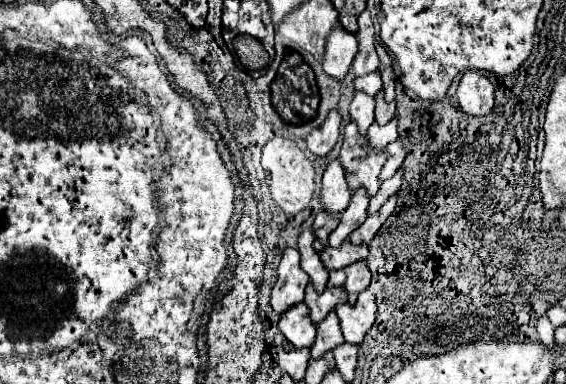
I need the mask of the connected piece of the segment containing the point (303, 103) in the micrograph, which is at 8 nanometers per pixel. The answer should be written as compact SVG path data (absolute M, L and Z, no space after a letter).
M296 50L284 52L284 58L278 66L276 80L272 82L272 104L274 104L276 112L282 116L282 120L288 124L306 124L316 116L318 84L316 84L312 68L304 60L304 56Z

